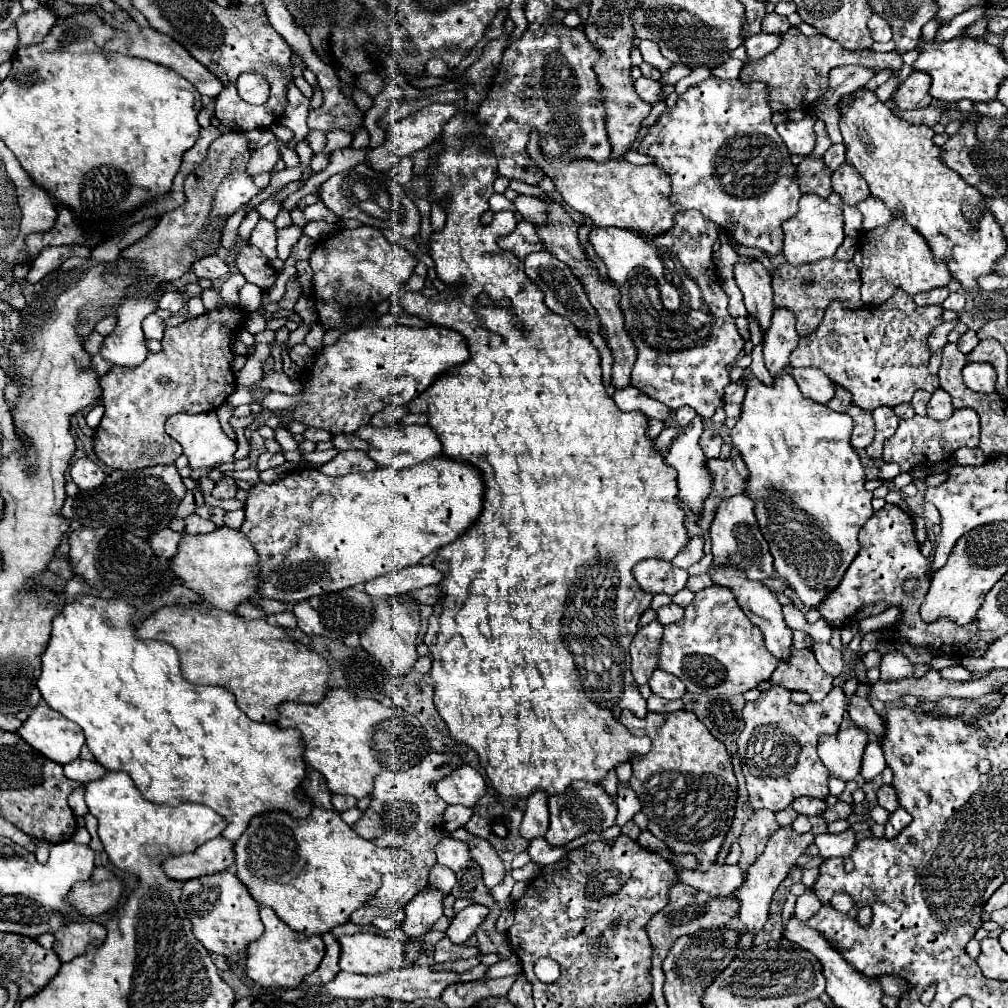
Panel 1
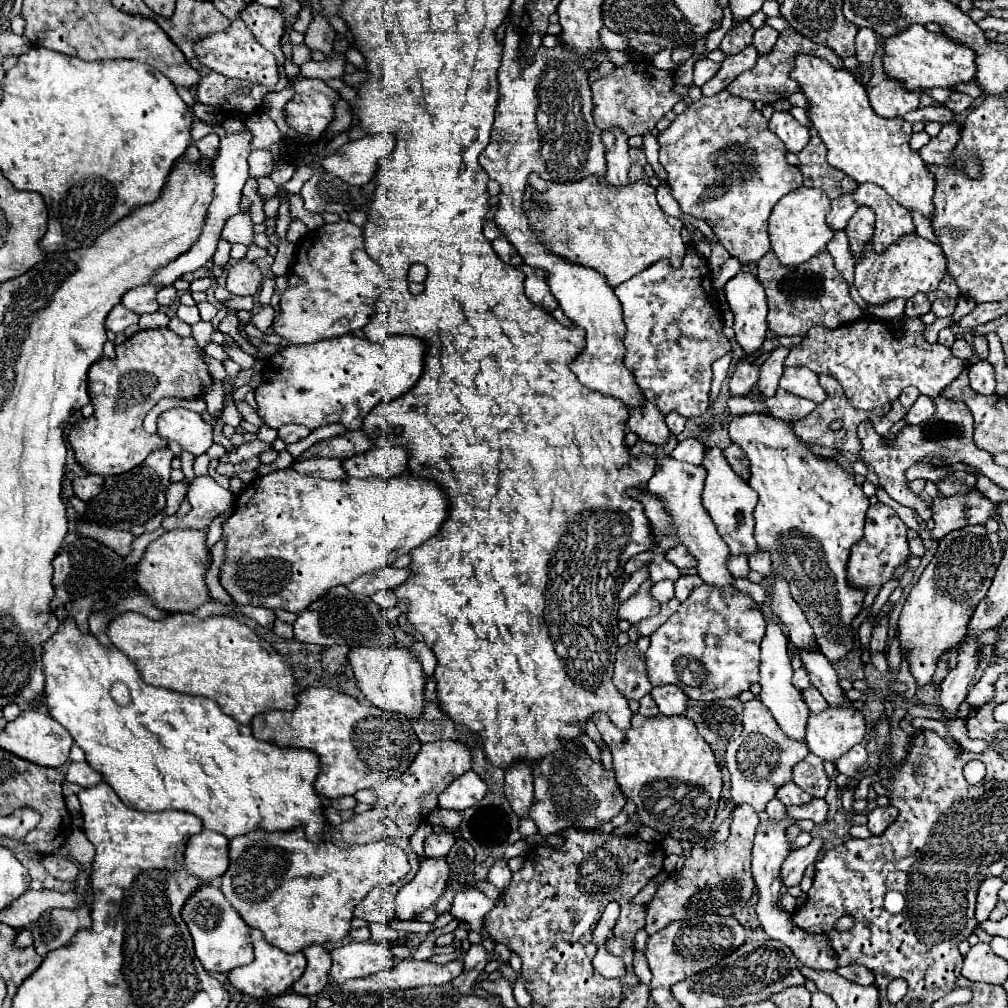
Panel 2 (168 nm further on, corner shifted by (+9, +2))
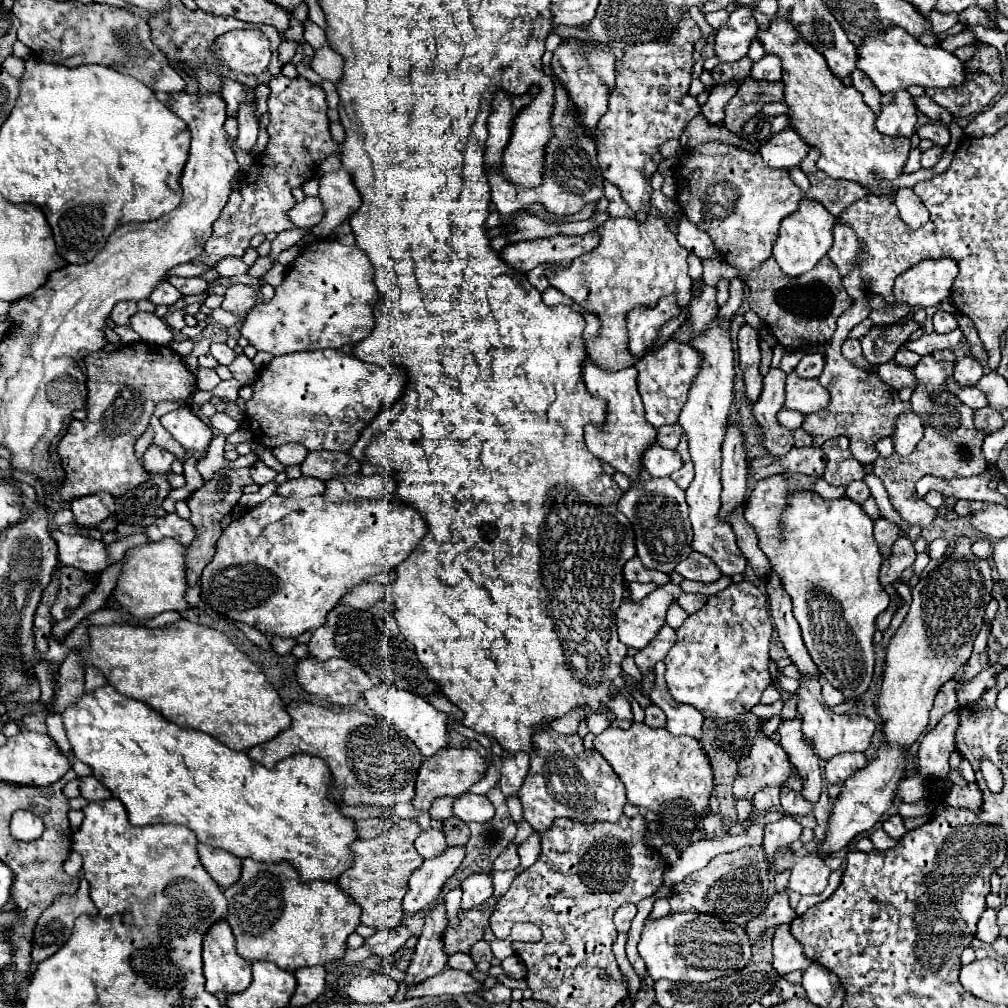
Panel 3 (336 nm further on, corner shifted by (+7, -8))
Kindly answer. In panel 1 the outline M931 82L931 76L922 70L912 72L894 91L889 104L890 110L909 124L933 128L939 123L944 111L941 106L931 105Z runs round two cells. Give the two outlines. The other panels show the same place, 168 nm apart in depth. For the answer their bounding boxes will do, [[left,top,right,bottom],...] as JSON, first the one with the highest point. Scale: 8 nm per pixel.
[[890,70,932,110],[889,104,944,128]]

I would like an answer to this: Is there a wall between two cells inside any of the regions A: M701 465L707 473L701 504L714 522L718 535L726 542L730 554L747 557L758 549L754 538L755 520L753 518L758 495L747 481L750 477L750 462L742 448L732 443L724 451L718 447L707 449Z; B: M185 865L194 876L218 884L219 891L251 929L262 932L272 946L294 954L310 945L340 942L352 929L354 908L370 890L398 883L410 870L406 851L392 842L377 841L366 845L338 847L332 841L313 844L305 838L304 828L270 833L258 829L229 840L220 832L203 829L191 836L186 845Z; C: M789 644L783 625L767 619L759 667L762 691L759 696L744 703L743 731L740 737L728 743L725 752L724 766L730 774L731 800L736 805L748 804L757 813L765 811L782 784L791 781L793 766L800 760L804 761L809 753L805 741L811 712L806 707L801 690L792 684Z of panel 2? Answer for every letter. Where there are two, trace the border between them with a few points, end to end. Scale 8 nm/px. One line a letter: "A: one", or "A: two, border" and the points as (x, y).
A: two, border (723, 451), (730, 466), (746, 481)
B: two, border (229, 840), (228, 865), (217, 882)
C: two, border (756, 697), (768, 708), (775, 722), (786, 735), (791, 739), (804, 743)

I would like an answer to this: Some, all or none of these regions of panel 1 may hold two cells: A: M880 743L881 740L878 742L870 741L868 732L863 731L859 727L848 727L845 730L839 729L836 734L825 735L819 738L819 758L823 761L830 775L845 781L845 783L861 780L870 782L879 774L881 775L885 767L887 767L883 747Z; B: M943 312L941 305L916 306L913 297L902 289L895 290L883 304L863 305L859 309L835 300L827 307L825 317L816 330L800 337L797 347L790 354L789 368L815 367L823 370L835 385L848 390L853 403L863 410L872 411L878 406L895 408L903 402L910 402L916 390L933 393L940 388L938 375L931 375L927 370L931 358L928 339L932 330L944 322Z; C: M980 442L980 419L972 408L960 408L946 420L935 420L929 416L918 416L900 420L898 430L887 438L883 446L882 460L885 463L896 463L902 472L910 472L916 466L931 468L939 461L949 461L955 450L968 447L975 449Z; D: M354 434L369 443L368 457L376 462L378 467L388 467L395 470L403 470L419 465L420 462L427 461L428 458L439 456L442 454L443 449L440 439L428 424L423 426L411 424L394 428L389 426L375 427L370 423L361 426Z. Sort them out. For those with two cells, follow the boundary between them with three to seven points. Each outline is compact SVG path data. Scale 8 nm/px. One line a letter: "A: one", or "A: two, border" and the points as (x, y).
A: two, border (870, 741), (862, 753), (861, 779)
B: one
C: one
D: one

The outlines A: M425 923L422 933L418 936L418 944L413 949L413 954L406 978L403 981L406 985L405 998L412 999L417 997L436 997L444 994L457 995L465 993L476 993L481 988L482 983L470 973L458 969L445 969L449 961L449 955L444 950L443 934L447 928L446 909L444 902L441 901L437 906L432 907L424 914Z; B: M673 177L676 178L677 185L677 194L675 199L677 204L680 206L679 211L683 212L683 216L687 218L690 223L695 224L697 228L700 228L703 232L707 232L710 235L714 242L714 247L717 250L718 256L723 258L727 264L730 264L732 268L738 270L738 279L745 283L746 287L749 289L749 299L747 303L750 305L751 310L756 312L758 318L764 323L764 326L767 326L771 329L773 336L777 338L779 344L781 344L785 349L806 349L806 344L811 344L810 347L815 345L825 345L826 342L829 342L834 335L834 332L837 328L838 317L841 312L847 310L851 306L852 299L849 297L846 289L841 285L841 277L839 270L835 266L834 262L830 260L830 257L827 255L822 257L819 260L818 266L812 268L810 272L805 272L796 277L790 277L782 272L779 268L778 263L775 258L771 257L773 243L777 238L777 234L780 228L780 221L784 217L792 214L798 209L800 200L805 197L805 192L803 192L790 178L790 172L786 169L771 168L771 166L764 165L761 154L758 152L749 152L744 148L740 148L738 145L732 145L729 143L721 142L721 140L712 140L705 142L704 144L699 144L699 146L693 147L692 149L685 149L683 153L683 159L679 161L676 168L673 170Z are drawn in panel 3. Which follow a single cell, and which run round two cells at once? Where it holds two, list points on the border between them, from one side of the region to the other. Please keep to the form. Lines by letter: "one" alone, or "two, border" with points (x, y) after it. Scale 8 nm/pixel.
A: two, border (444, 969), (425, 978), (406, 987)
B: two, border (770, 257), (758, 268), (750, 272), (743, 281)

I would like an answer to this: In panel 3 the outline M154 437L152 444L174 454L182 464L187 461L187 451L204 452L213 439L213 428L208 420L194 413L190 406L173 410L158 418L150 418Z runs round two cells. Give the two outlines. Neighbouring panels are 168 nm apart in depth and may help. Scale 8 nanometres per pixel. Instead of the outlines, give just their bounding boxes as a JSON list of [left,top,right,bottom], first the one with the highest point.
[[160,406,213,452],[149,415,188,464]]

